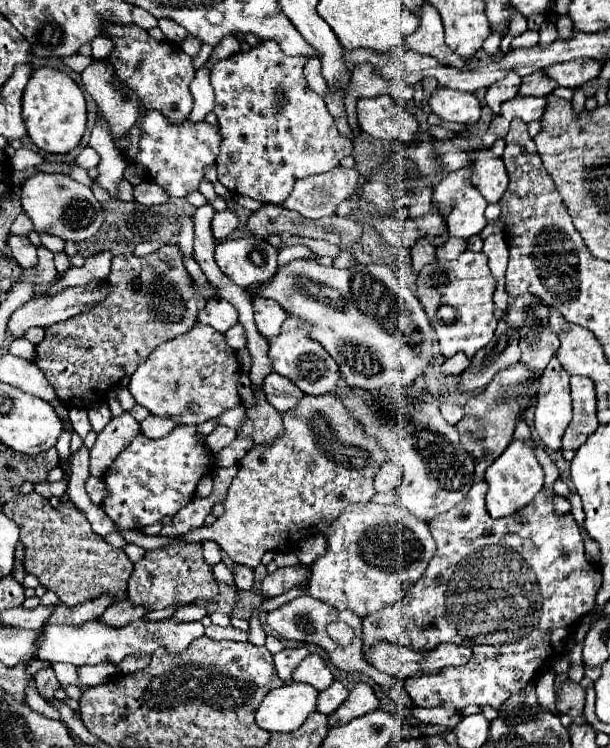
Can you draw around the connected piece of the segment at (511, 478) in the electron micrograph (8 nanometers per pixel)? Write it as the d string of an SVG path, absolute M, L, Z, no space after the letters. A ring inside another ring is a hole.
M513 441L505 453L487 469L485 473L485 481L489 485L489 493L487 493L487 511L493 519L501 519L507 517L511 513L515 513L517 509L525 507L527 503L533 501L533 497L543 489L543 469L535 457L533 447L525 445L523 441Z

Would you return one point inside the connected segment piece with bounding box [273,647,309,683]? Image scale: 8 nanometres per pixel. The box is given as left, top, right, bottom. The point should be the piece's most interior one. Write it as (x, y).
(285, 661)

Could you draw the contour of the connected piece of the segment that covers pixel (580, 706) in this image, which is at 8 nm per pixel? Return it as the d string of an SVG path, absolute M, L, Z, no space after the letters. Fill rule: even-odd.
M565 681L557 699L557 709L573 719L579 717L579 713L583 713L585 709L585 689L581 685Z

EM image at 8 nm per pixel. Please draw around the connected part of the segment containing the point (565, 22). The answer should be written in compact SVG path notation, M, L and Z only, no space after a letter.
M558 15L556 23L559 37L567 38L573 34L573 23L567 15Z

